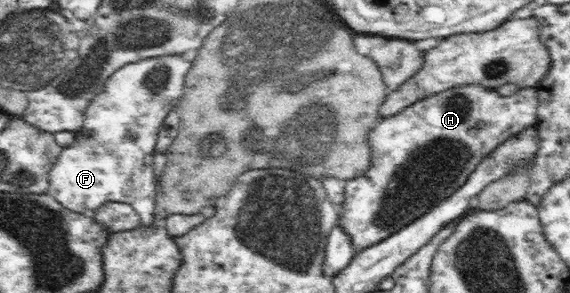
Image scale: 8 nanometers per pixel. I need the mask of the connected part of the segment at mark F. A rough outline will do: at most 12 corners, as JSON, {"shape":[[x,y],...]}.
{"shape":[[193,54],[113,72],[49,169],[65,210],[152,226],[153,158]]}

